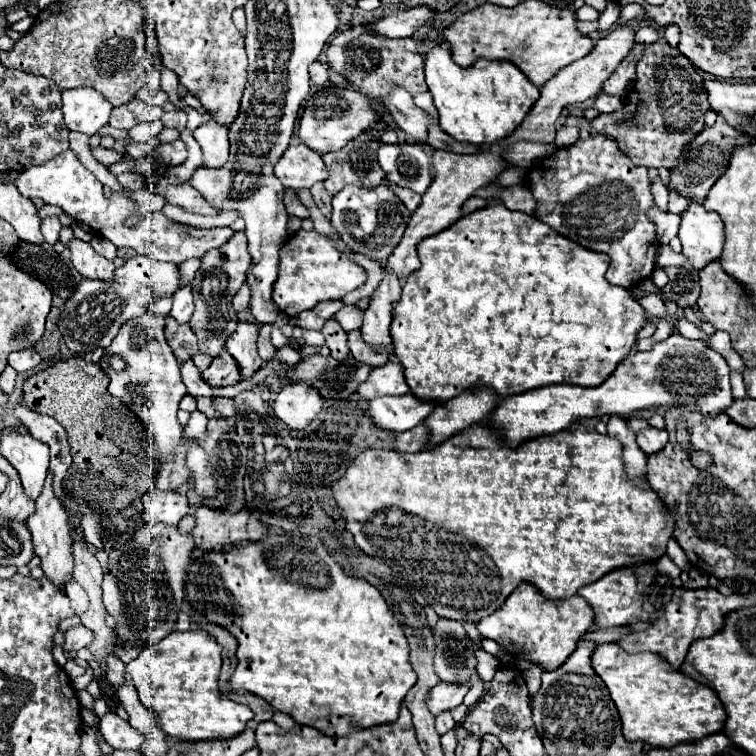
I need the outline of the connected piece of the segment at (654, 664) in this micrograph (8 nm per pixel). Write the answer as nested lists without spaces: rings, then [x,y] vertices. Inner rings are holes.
[[[607,642],[593,650],[591,664],[619,710],[623,736],[629,742],[641,740],[651,746],[671,748],[719,732],[725,724],[727,716],[715,692],[673,670],[661,656],[649,652],[627,654],[617,642]]]

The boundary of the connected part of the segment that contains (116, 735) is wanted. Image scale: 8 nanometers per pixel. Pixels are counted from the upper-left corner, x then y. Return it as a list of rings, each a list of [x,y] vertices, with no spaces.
[[[107,712],[99,720],[99,730],[105,738],[105,742],[117,750],[139,750],[143,738],[135,728],[131,728],[129,722],[121,720],[115,712]]]

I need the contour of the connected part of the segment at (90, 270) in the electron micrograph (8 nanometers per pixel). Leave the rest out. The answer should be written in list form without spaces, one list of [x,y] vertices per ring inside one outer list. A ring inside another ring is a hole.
[[[75,238],[73,242],[69,242],[69,250],[71,250],[71,262],[83,278],[89,278],[89,280],[113,280],[115,278],[113,262],[99,256],[91,248],[89,242]]]

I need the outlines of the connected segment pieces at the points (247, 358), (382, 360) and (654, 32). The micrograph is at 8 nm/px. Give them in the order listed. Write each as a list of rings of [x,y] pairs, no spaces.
[[[239,322],[237,330],[227,338],[227,352],[237,360],[241,368],[241,376],[247,378],[253,372],[257,372],[263,364],[263,360],[257,354],[257,324],[253,322]]]
[[[353,330],[353,332],[349,332],[349,348],[351,348],[351,354],[355,356],[355,360],[359,360],[359,362],[365,362],[365,364],[371,364],[371,366],[383,366],[383,364],[387,364],[389,360],[389,352],[387,350],[373,350],[365,340],[363,340],[363,336],[361,330]]]
[[[646,26],[639,29],[635,35],[636,43],[651,44],[655,42],[659,37],[659,30],[653,26]]]

